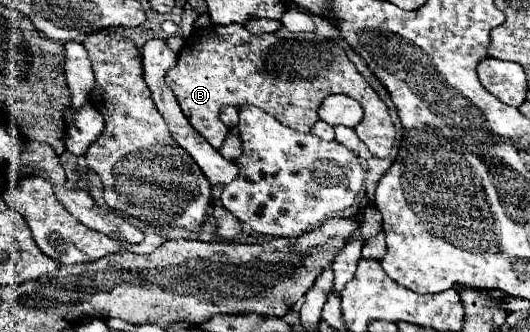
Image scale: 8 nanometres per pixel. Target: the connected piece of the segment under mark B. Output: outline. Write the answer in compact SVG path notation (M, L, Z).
M240 24L196 28L186 38L178 64L166 74L166 82L176 94L188 122L216 150L222 146L226 136L226 128L218 118L222 106L254 104L284 126L298 132L310 132L318 120L318 106L330 94L346 94L360 102L364 118L356 126L356 134L372 156L386 158L394 146L396 130L386 104L358 74L344 50L332 42L310 44L280 40L276 34L254 36Z

